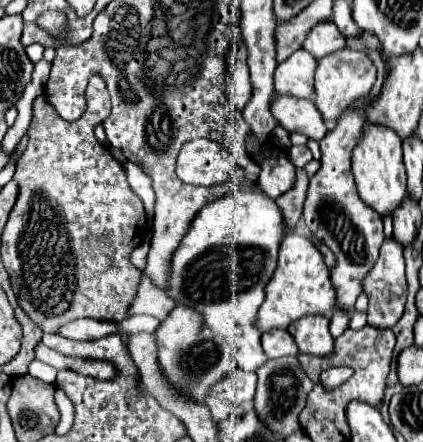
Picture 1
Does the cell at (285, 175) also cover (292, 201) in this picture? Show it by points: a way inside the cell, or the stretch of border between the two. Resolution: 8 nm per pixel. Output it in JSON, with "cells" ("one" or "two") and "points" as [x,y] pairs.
{"cells":"two","points":[[275,200],[278,199],[280,195],[286,194],[286,191],[290,191],[290,189],[293,189],[294,185],[297,184],[297,168]]}

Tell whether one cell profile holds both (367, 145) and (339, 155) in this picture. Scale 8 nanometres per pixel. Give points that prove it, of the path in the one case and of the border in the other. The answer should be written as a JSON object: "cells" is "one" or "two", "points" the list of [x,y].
{"cells":"two","points":[[367,122],[365,122],[362,134],[359,136],[358,142],[352,151],[351,168],[360,197],[372,209],[375,209],[384,217]]}

